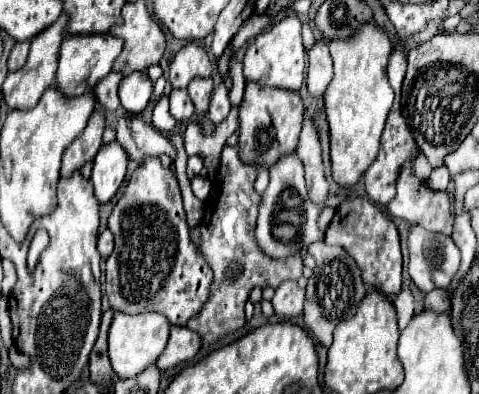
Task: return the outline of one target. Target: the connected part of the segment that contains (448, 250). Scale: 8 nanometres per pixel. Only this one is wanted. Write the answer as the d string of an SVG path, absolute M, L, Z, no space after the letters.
M412 226L408 234L408 248L410 276L420 292L448 286L460 264L460 252L452 236L426 232L420 226Z

